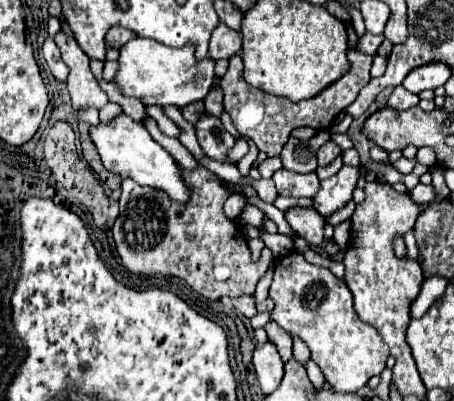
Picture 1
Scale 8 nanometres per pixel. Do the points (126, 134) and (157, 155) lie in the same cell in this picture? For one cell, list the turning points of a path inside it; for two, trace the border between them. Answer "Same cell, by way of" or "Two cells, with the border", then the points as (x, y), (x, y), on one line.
Same cell, by way of (157, 154)

